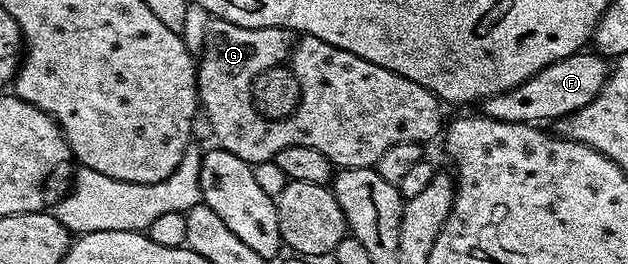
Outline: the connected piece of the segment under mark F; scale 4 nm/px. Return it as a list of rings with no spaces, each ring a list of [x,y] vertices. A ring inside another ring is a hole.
[[[580,52],[565,60],[549,64],[517,88],[506,90],[481,103],[482,113],[493,120],[506,122],[529,122],[532,124],[555,124],[560,118],[568,118],[573,112],[585,108],[601,92],[607,83],[609,62],[598,52]]]

